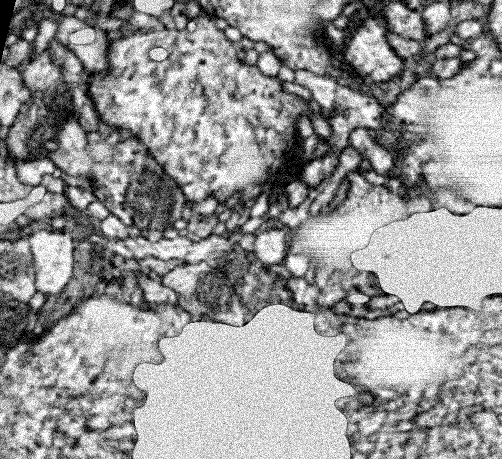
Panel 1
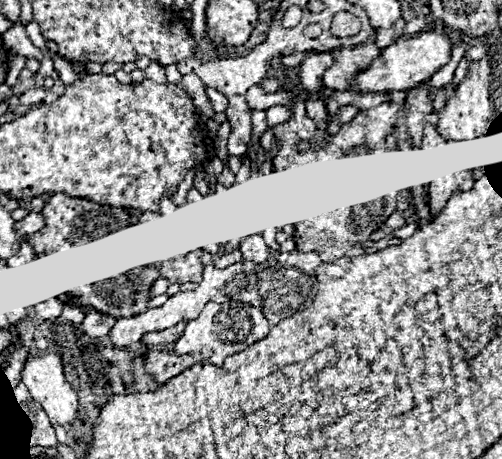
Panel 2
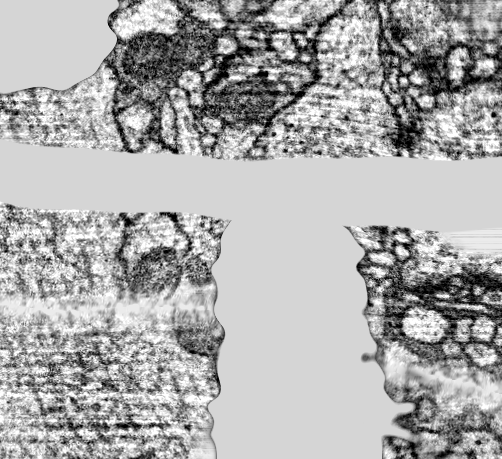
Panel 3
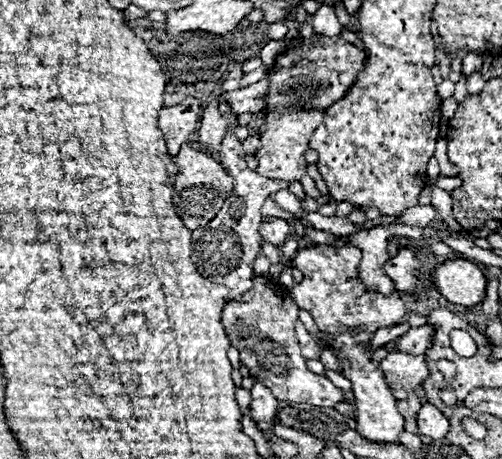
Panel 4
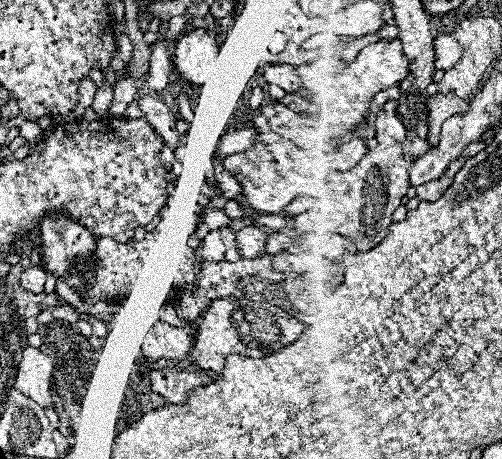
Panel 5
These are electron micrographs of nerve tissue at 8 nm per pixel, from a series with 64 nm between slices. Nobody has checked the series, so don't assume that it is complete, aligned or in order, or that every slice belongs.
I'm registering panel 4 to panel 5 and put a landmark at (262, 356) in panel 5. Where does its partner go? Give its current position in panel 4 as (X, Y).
(172, 192)

